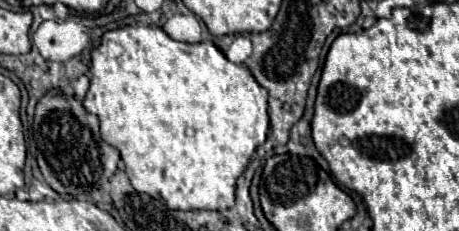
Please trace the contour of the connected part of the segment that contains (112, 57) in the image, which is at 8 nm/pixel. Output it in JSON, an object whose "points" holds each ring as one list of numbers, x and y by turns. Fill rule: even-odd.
{"points":[[128,25,122,29,114,29,104,33,102,43,91,51,91,78,90,89,84,99,84,109,88,113,98,115,100,119,100,131,102,139,116,147,122,155,122,161,126,165,126,175,132,183,132,187,138,193,148,193,150,197,162,201,170,209,180,209,180,211,194,211,194,209,214,209,214,211,224,211,234,207,234,191,236,191,236,179,246,171,246,165,256,151,258,145,266,141,266,135,270,131,270,119,268,119,268,91,258,85,254,75,250,73,248,67,236,65,224,57,224,53,212,43,180,43,170,39,160,27,156,25]]}

